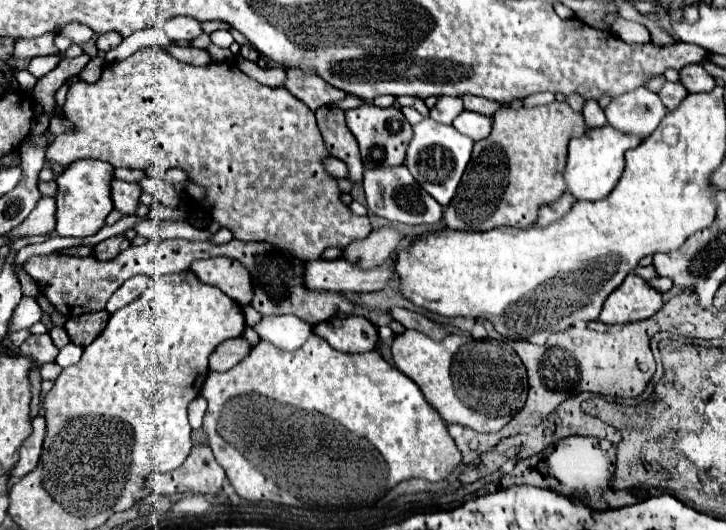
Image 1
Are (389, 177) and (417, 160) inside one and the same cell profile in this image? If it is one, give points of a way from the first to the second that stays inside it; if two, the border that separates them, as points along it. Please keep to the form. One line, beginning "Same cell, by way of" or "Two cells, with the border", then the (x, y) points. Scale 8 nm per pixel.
Two cells, with the border (404, 165), (409, 169), (413, 178), (417, 180), (418, 185), (421, 185), (421, 188), (424, 188), (444, 207)

